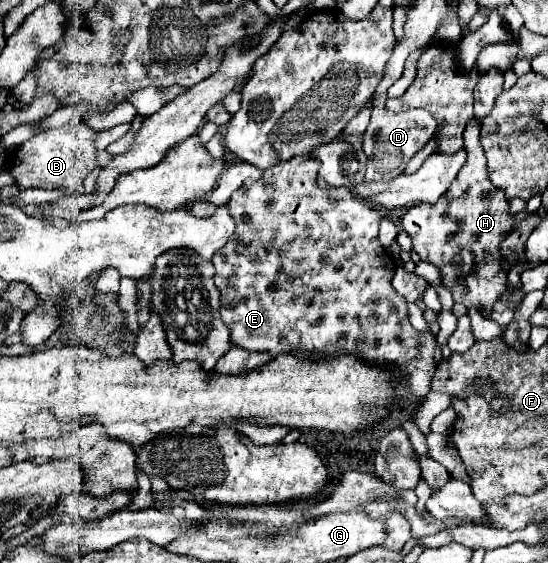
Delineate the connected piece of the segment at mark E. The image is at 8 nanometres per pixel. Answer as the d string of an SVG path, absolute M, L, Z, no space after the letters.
M297 156L279 164L273 164L271 168L267 168L263 172L263 178L259 180L247 180L239 190L233 192L231 200L227 202L229 214L235 220L235 232L231 234L231 238L227 240L227 244L223 248L219 248L213 256L213 264L217 268L215 274L215 286L221 292L221 318L227 324L227 328L231 330L231 342L239 348L245 350L253 350L253 352L269 352L273 358L279 354L303 354L303 352L317 352L319 356L339 356L339 354L355 354L357 358L365 360L367 364L379 368L379 370L395 370L401 368L401 378L397 378L401 384L405 384L413 396L415 402L421 402L427 394L429 394L429 384L431 378L435 374L435 360L433 360L433 352L435 352L435 336L431 332L417 332L409 318L407 318L407 300L395 292L395 288L391 286L391 278L395 274L395 262L391 260L391 256L387 252L383 252L383 248L379 246L377 240L377 230L379 230L379 220L381 214L371 208L369 202L353 196L349 190L343 188L321 188L317 184L317 166L315 162L311 162L309 158Z

